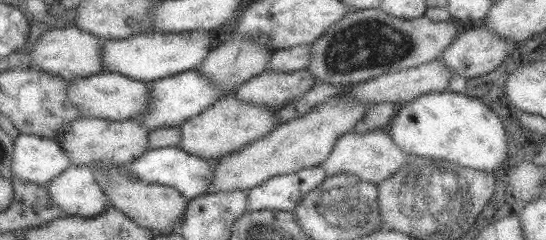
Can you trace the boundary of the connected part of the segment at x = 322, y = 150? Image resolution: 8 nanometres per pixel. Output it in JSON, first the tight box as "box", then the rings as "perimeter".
{"box":[203,96,365,194],"perimeter":[[[334,96],[321,105],[313,106],[300,117],[277,124],[265,137],[214,160],[212,181],[208,183],[203,194],[248,190],[261,185],[267,178],[319,166],[331,153],[337,138],[351,131],[365,112],[364,103],[351,103],[347,99]]]}

